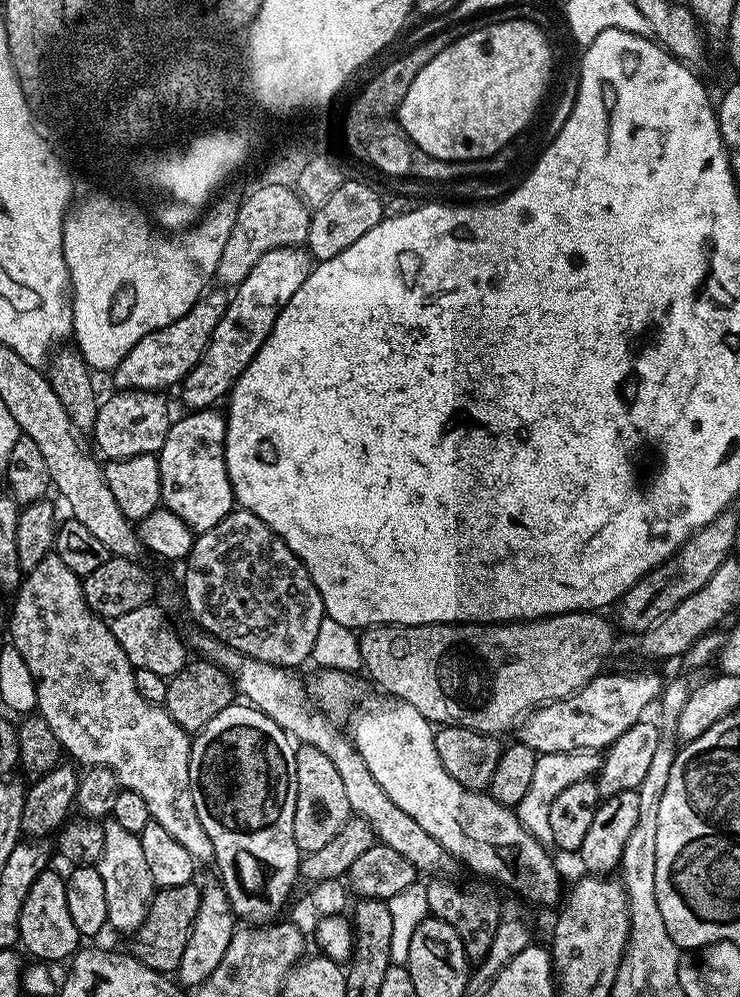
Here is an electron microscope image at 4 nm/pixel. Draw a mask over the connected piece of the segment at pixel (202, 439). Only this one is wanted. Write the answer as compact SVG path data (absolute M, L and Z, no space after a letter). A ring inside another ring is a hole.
M216 406L188 410L183 414L185 416L181 420L180 417L173 419L170 430L166 434L166 442L162 442L158 453L160 499L163 507L178 514L178 518L186 522L186 526L193 534L199 534L206 530L214 530L214 526L218 526L218 522L222 522L222 518L226 518L234 510L234 497L224 457L224 439L228 422L225 413Z

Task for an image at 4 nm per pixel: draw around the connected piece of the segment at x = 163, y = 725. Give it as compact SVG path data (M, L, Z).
M53 555L47 560L38 562L38 566L34 566L34 570L27 572L24 579L20 582L20 587L14 593L14 599L16 601L11 601L10 604L10 629L12 628L10 643L18 650L18 654L22 654L22 658L26 658L26 666L30 666L30 674L34 678L34 686L36 687L38 714L42 718L46 718L50 730L54 730L54 736L58 738L61 749L67 755L69 752L73 756L71 759L77 765L84 764L83 766L94 768L108 768L115 774L116 781L120 783L121 788L134 790L134 794L142 797L143 801L146 802L146 810L150 810L155 824L162 826L162 830L167 830L170 838L174 838L186 849L186 854L190 854L192 859L197 862L203 862L203 860L211 861L213 855L210 834L206 834L206 830L202 830L202 822L198 818L198 810L194 810L194 794L190 790L190 754L192 753L193 737L185 728L178 726L178 722L174 722L174 718L170 718L167 708L159 704L146 702L146 698L142 698L142 694L138 694L136 689L136 669L133 668L130 658L126 658L118 638L114 638L109 621L105 620L103 616L97 616L96 613L90 610L90 606L84 597L84 586L81 577L76 576L74 570L70 570L70 566L66 566L66 562L62 562L60 556Z

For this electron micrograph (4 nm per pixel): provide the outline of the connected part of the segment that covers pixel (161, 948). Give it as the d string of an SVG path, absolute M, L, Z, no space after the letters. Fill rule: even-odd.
M196 882L177 888L159 889L148 904L148 913L142 926L138 926L136 931L131 933L131 955L156 972L175 973L176 967L182 962L182 950L186 950L186 938L190 938L190 930L198 914L200 889L201 885Z

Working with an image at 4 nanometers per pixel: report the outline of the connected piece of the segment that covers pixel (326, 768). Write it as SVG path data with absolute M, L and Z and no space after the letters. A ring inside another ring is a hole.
M300 744L296 748L294 758L294 774L296 775L296 805L294 806L294 842L300 847L301 853L307 854L314 850L322 850L326 842L331 842L334 834L342 830L342 826L353 815L350 802L346 802L346 790L342 786L342 777L338 774L334 762L322 754L316 746Z

